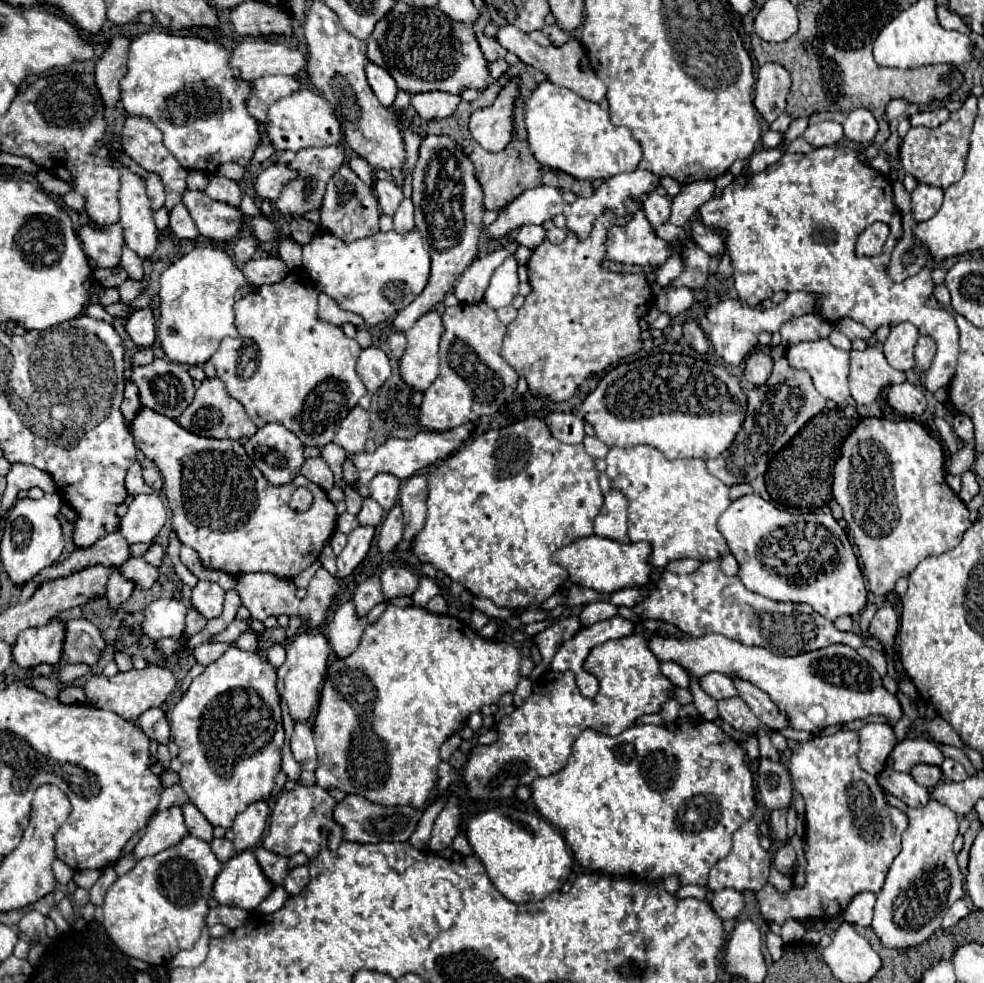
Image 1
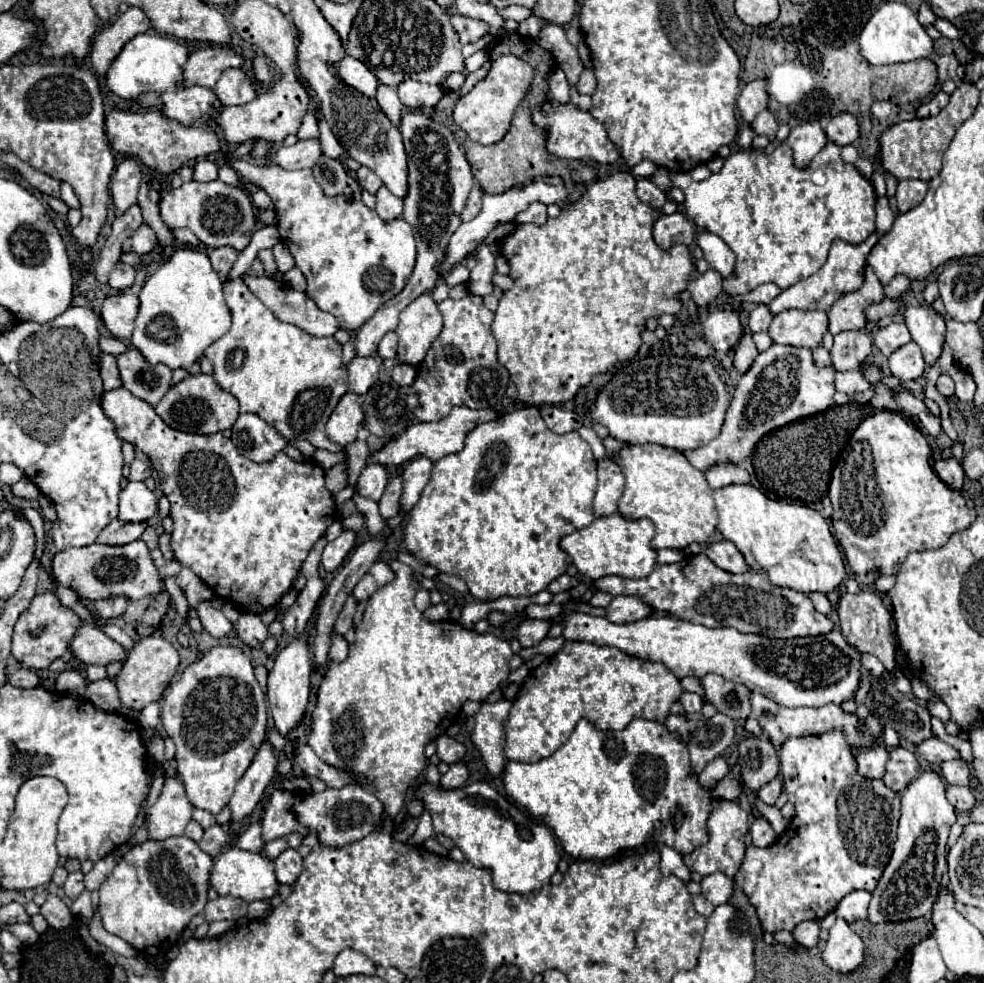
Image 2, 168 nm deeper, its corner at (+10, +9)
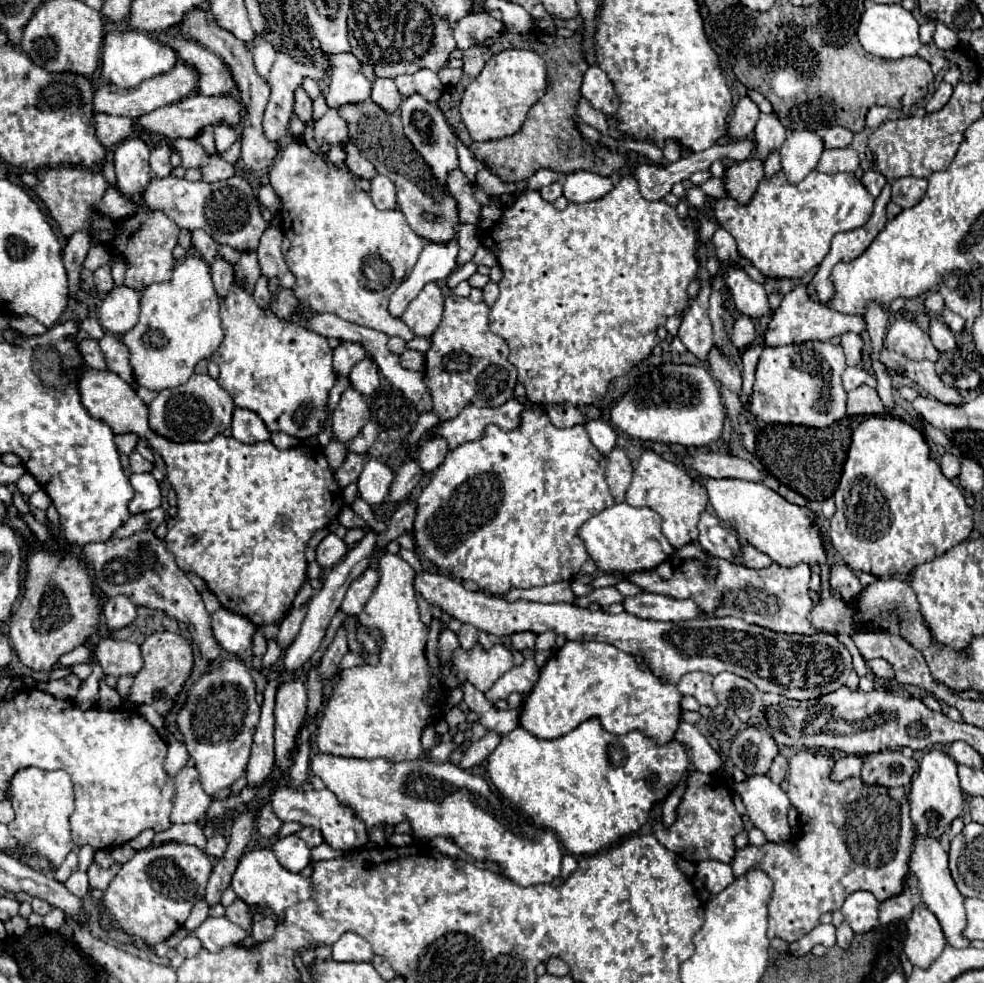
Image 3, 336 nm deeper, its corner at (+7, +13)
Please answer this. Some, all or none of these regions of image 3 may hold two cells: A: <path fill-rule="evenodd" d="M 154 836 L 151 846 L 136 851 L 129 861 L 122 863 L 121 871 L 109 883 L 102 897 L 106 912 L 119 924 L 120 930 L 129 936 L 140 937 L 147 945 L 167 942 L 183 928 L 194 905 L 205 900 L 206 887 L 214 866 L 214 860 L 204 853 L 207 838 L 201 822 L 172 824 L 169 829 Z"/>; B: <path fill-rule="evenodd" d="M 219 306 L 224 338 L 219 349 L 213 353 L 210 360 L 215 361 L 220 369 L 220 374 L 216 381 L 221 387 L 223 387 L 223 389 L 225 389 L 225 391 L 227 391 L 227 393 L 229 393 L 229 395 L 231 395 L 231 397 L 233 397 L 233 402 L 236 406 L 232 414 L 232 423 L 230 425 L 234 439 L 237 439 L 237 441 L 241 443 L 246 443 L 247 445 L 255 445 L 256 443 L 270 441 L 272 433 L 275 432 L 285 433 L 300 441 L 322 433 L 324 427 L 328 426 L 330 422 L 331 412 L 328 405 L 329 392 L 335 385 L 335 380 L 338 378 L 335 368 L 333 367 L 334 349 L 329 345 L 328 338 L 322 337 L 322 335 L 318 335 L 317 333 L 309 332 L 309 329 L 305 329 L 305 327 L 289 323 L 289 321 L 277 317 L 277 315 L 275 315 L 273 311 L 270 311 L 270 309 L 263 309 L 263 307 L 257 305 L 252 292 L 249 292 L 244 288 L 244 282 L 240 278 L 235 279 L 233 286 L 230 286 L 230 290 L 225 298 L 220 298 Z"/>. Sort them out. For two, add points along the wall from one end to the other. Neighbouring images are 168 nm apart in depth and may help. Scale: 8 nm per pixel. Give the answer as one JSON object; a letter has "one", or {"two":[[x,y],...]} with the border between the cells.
{"A":{"two":[[151,845],[156,845],[162,841],[176,840],[194,844],[203,850]]},"B":{"two":[[236,407],[240,406],[252,410],[272,432]]}}

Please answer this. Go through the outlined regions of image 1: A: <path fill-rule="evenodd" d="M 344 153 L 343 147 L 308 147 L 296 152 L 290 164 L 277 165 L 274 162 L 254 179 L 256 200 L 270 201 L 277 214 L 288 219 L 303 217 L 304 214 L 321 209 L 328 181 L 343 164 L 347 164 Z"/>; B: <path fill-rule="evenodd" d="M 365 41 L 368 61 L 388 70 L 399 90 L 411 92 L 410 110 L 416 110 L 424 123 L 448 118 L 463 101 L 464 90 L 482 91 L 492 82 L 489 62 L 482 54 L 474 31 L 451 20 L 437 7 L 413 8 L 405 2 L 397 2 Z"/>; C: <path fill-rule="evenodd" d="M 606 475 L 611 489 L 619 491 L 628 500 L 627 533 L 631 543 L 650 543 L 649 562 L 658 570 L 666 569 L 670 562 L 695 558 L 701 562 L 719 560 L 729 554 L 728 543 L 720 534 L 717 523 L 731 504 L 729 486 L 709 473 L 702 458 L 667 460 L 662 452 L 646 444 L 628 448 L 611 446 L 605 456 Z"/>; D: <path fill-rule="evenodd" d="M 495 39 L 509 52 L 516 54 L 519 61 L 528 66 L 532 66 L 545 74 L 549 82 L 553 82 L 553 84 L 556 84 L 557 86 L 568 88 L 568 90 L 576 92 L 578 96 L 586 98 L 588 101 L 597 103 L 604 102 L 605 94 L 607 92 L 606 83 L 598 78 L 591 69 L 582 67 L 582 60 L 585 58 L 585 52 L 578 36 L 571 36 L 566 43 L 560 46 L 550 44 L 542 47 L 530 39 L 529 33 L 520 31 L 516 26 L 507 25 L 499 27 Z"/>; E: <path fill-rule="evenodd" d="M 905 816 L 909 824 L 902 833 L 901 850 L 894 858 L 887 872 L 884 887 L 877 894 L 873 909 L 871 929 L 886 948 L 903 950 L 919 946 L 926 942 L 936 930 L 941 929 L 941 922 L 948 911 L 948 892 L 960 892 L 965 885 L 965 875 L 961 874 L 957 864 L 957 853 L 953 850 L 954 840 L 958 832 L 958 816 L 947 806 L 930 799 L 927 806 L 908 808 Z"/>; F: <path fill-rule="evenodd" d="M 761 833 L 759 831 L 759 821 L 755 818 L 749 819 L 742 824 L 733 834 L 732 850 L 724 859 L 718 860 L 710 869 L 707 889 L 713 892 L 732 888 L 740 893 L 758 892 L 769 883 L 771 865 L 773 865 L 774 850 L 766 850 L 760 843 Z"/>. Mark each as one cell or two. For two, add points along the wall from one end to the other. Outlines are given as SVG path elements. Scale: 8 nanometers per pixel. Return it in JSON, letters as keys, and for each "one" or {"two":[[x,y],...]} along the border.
{"A":{"two":[[288,165],[296,174],[282,187],[274,203]]},"B":{"two":[[412,94],[440,90],[460,95]]},"C":"one","D":"one","E":"one","F":"one"}

